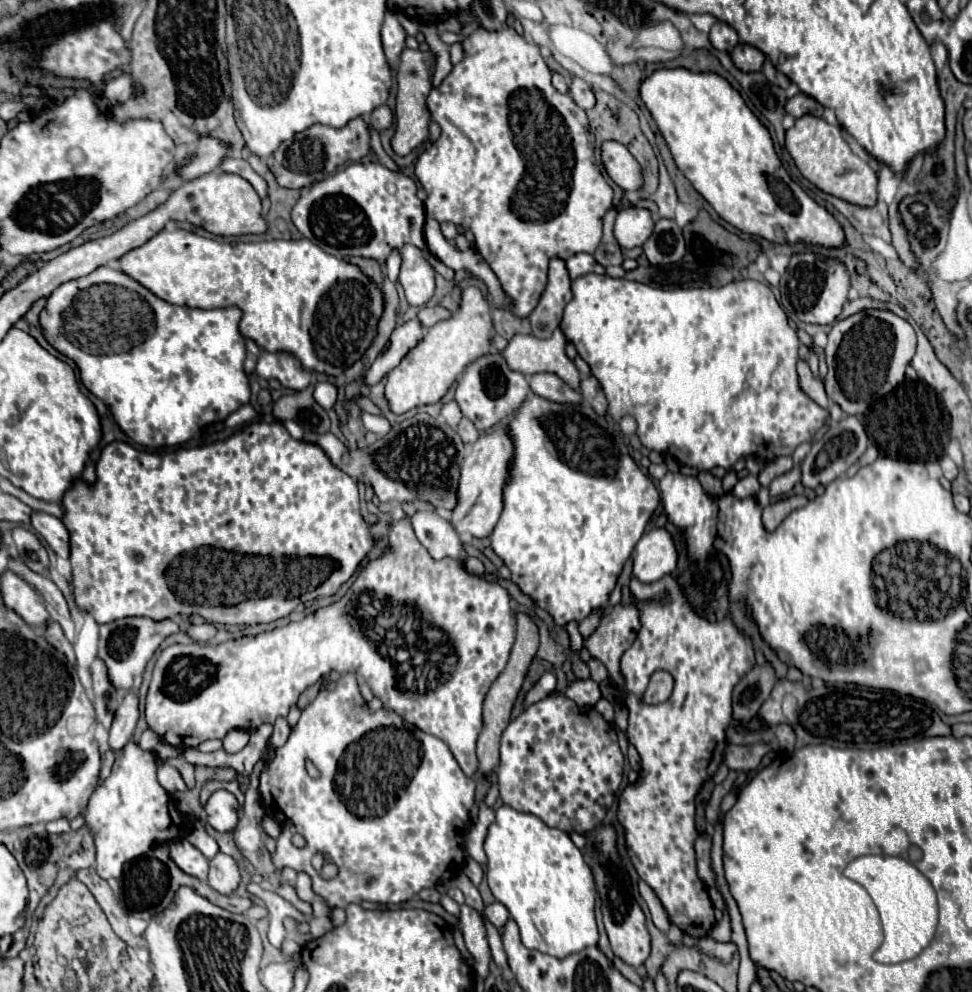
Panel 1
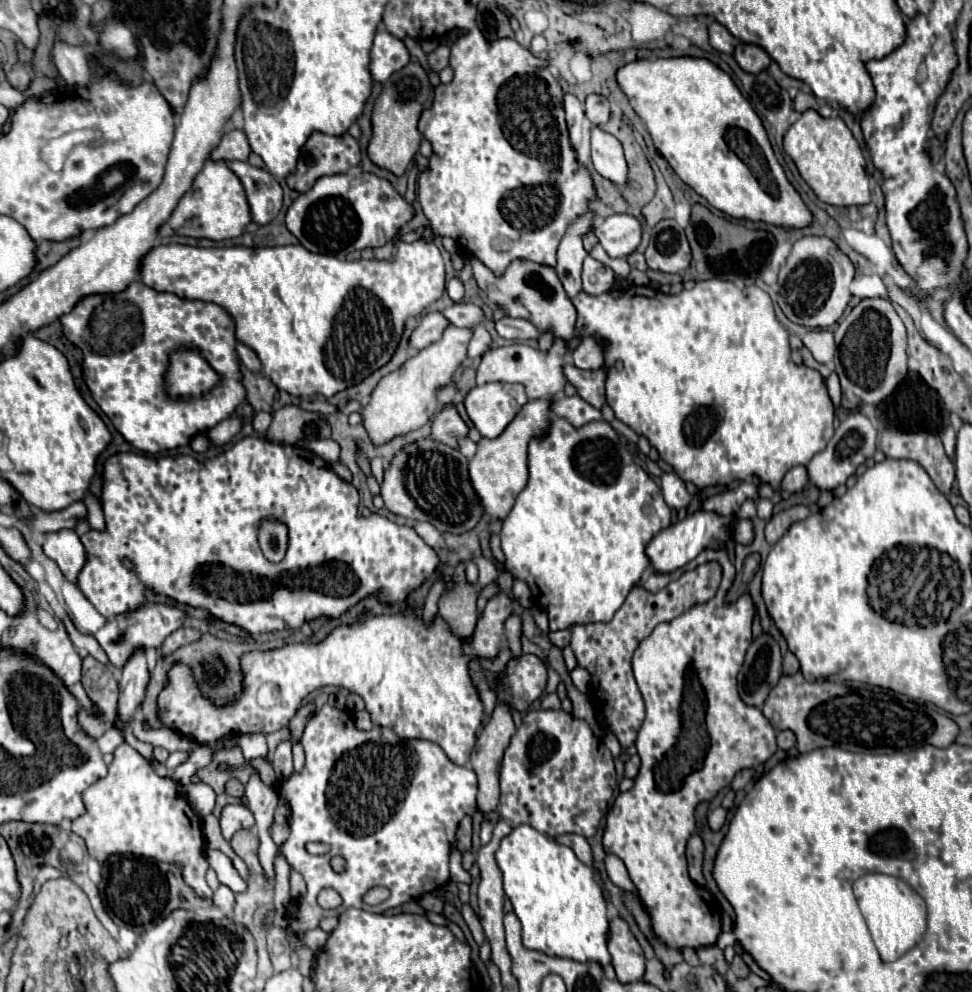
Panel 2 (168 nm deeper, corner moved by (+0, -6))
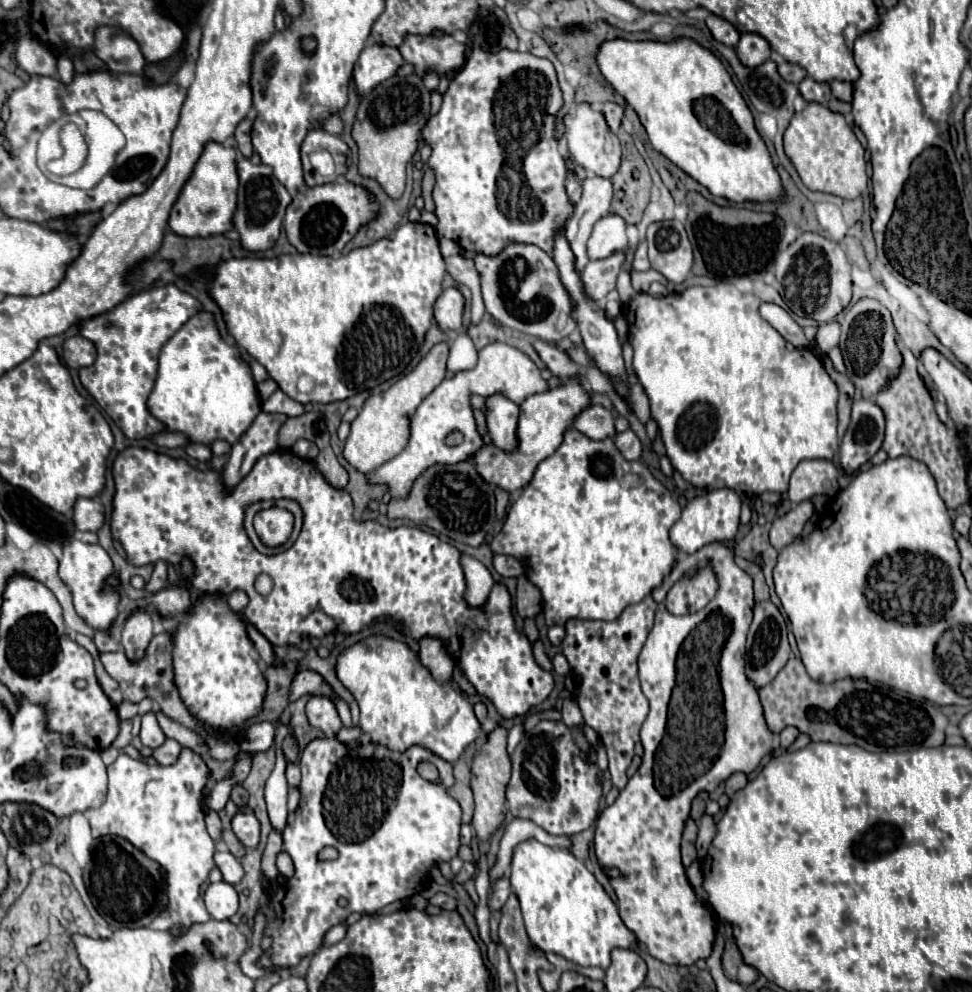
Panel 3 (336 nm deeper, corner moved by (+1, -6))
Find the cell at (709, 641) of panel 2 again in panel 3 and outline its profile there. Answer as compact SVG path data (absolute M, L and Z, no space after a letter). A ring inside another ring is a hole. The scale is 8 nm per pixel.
M711 543L711 545L705 545L701 547L697 553L693 555L681 555L677 559L677 563L673 565L671 573L663 579L663 583L659 587L653 589L653 599L657 601L659 609L657 609L657 615L655 615L655 625L643 645L643 651L639 655L639 679L641 679L641 687L643 687L643 693L645 697L649 699L649 715L641 727L641 743L643 743L643 749L645 749L645 755L643 755L643 763L641 767L637 769L637 773L629 779L629 783L625 785L625 789L621 789L619 797L615 799L613 805L605 807L605 811L599 815L597 819L597 829L595 829L595 855L599 859L599 865L601 867L617 867L621 871L621 877L617 879L611 879L611 885L617 893L617 899L619 899L619 913L621 913L621 919L625 923L625 927L637 937L639 943L643 943L647 947L647 951L663 961L663 963L669 963L669 965L693 965L695 961L699 959L707 959L711 955L711 949L713 949L713 939L715 939L715 929L717 929L717 923L715 923L715 913L703 905L693 887L689 885L687 881L687 875L685 875L685 869L681 865L681 853L679 853L679 843L681 843L681 835L683 835L683 829L685 829L685 821L689 819L689 811L691 811L691 801L695 799L697 793L701 791L707 791L707 793L713 793L719 783L723 783L725 779L729 779L733 773L745 773L749 775L751 771L757 769L757 765L761 763L761 759L771 753L773 749L773 733L769 731L767 723L765 723L765 717L763 717L763 707L761 707L761 701L759 701L759 695L753 687L753 683L745 677L745 671L743 671L743 655L745 655L745 637L747 637L747 631L749 631L749 625L751 625L751 617L753 617L753 581L751 577L741 571L733 557L731 557L731 549L725 545L725 543ZM699 565L713 565L715 573L717 573L717 579L719 579L719 591L715 595L715 599L705 607L701 609L699 613L691 613L691 615L681 615L681 617L673 617L669 615L665 609L663 609L663 601L665 601L665 593L671 589L673 585L673 577L683 577L683 573L691 573L693 569L697 569Z

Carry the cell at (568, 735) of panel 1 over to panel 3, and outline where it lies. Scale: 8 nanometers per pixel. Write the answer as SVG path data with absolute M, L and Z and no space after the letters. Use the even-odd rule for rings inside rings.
M539 721L533 729L529 729L521 743L515 747L511 755L511 779L507 783L507 807L513 817L531 819L539 827L543 827L551 835L575 835L591 827L591 823L599 815L599 801L603 797L603 787L599 781L599 765L581 759L579 747L573 741L569 727L563 721Z

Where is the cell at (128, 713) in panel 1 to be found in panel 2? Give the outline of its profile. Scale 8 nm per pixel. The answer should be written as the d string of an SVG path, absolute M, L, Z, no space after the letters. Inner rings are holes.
M136 649L120 673L120 701L118 701L118 715L124 723L132 721L136 711L142 705L144 693L148 685L148 665L144 649Z

